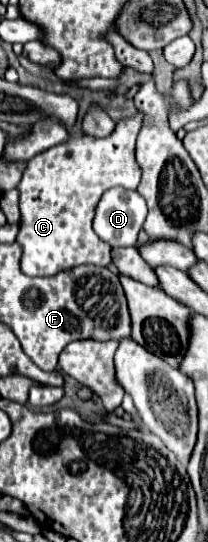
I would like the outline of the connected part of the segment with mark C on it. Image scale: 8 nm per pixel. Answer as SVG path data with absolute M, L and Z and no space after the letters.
M133 115L129 119L123 119L117 123L117 129L113 135L103 139L93 139L87 135L71 137L71 141L51 147L31 159L27 165L23 179L19 181L19 207L21 207L21 229L17 235L19 245L23 247L23 259L21 269L27 275L55 275L59 271L71 269L75 265L91 263L105 267L111 263L111 245L101 241L91 223L95 217L95 207L101 199L101 195L111 187L127 187L137 189L141 179L141 169L135 161L135 139L141 129L141 115Z

